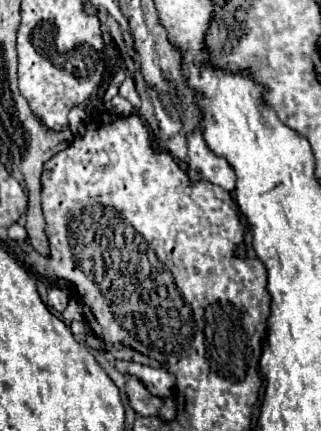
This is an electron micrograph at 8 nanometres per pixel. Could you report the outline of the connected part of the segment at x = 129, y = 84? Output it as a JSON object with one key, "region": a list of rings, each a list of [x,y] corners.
{"region":[[[126,78],[126,80],[122,82],[122,86],[120,86],[120,96],[128,98],[128,100],[132,102],[132,106],[134,106],[136,112],[140,110],[140,96],[138,96],[138,92],[136,92],[136,88],[134,88],[134,80],[132,80],[132,78]]]}

